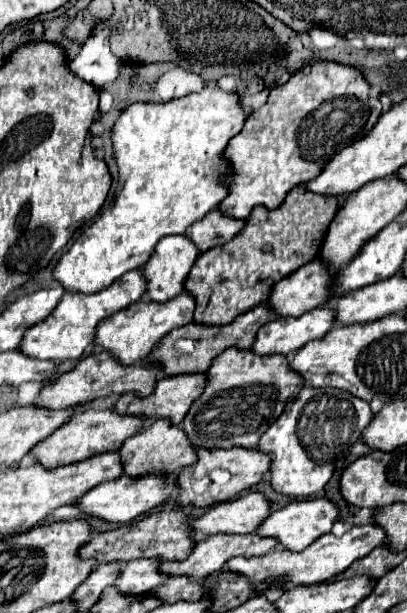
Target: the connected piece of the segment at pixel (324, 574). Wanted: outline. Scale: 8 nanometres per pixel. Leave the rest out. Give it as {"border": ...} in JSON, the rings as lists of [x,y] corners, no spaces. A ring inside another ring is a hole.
{"border":[[[367,524],[367,526],[351,526],[343,536],[335,536],[335,534],[325,534],[319,536],[309,548],[301,550],[301,552],[285,552],[285,550],[273,550],[265,556],[255,556],[255,558],[233,558],[227,562],[227,570],[245,574],[249,580],[253,580],[255,586],[265,584],[265,580],[269,578],[285,578],[287,584],[317,584],[323,580],[331,580],[337,574],[341,574],[343,570],[347,570],[353,562],[365,558],[373,548],[381,546],[387,542],[387,534],[385,530],[381,530],[381,526],[375,524]]]}

